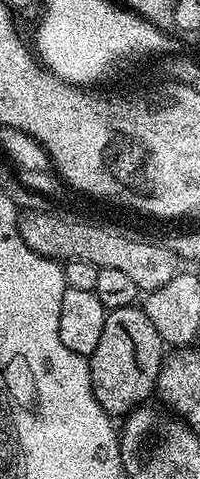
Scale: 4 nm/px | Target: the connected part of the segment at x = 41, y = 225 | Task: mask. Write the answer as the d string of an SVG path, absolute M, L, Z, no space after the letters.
M52 211L27 212L18 222L18 230L24 243L28 243L32 251L51 257L59 263L80 259L83 263L92 263L98 270L116 267L116 271L125 271L136 282L139 291L164 287L168 279L172 279L180 272L178 256L165 247L158 247L153 243L136 243L135 240L117 236L115 232L106 233L106 230L66 224L58 221Z

